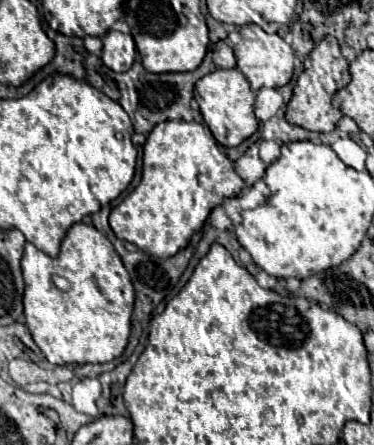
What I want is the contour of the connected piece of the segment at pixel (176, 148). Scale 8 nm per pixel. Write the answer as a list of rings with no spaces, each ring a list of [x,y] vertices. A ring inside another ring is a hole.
[[[184,120],[160,122],[148,134],[148,140],[144,144],[142,182],[112,210],[110,226],[120,240],[136,244],[146,254],[158,258],[170,258],[178,250],[186,248],[190,236],[204,226],[214,206],[220,206],[224,198],[238,196],[242,188],[244,188],[244,180],[236,174],[234,162],[224,154],[224,150],[214,140],[208,126],[198,122],[184,122]]]

